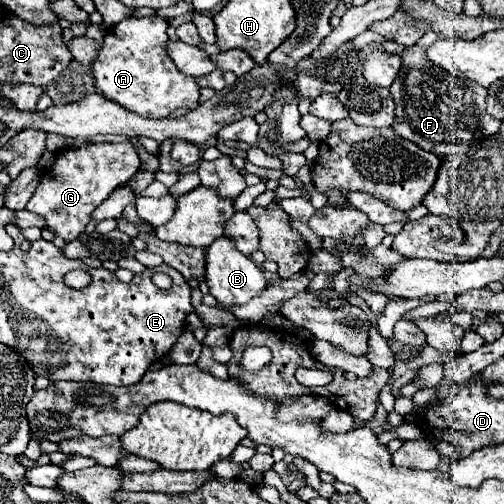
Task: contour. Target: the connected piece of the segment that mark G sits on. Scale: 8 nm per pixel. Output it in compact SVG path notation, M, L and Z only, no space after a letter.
M130 141L86 143L78 149L64 149L56 155L54 167L48 173L44 173L40 187L34 191L26 209L42 215L48 221L48 227L64 241L72 241L90 223L90 213L116 187L126 185L138 169L140 169L140 157Z

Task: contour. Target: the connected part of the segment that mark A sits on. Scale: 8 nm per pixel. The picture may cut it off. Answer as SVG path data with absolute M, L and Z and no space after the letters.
M130 17L114 25L104 37L98 59L92 63L96 89L128 111L148 119L164 119L180 107L198 107L200 87L192 75L178 71L172 63L166 51L166 29L168 21L160 17Z

